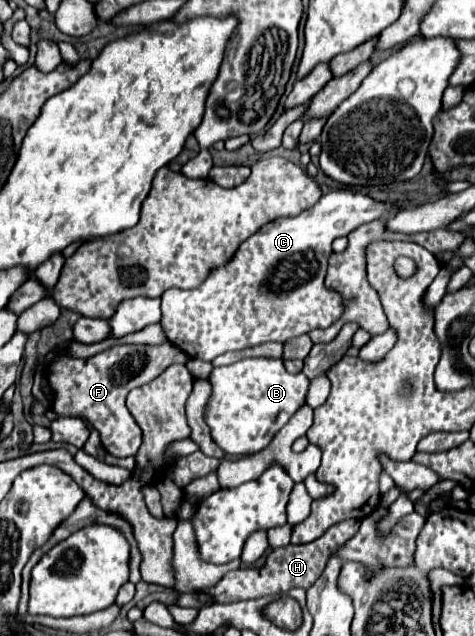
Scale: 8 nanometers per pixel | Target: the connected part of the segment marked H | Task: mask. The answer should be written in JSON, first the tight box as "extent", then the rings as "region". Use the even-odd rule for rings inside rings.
{"extent":[202,520,360,604],"region":[[[344,520],[340,524],[334,524],[318,540],[314,540],[310,544],[300,544],[300,546],[288,544],[286,548],[272,550],[268,554],[268,560],[266,560],[266,564],[262,568],[238,568],[234,572],[228,572],[214,586],[204,588],[202,592],[208,594],[214,600],[214,604],[228,604],[228,602],[250,600],[250,598],[258,598],[258,596],[286,594],[290,588],[304,588],[304,590],[308,590],[318,580],[318,576],[324,572],[326,562],[330,560],[330,556],[342,544],[346,544],[358,532],[358,528],[360,528],[358,520]]]}

